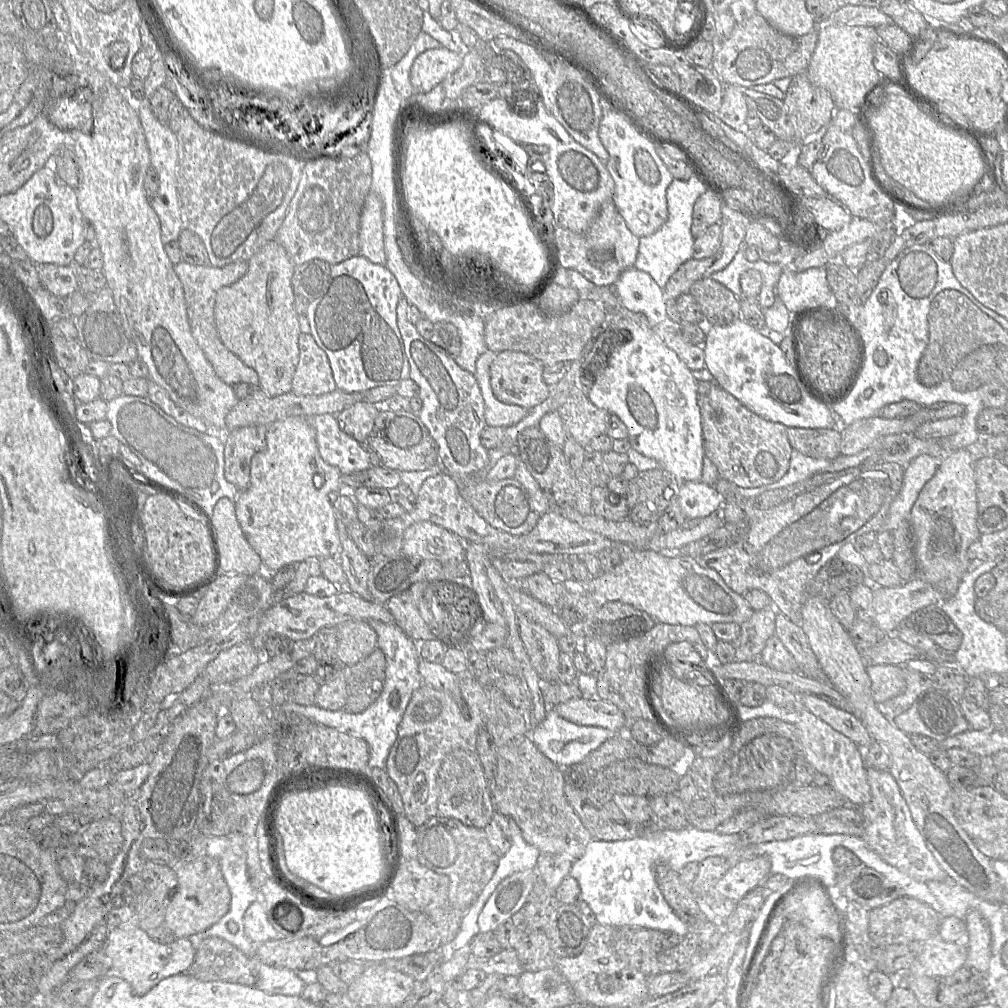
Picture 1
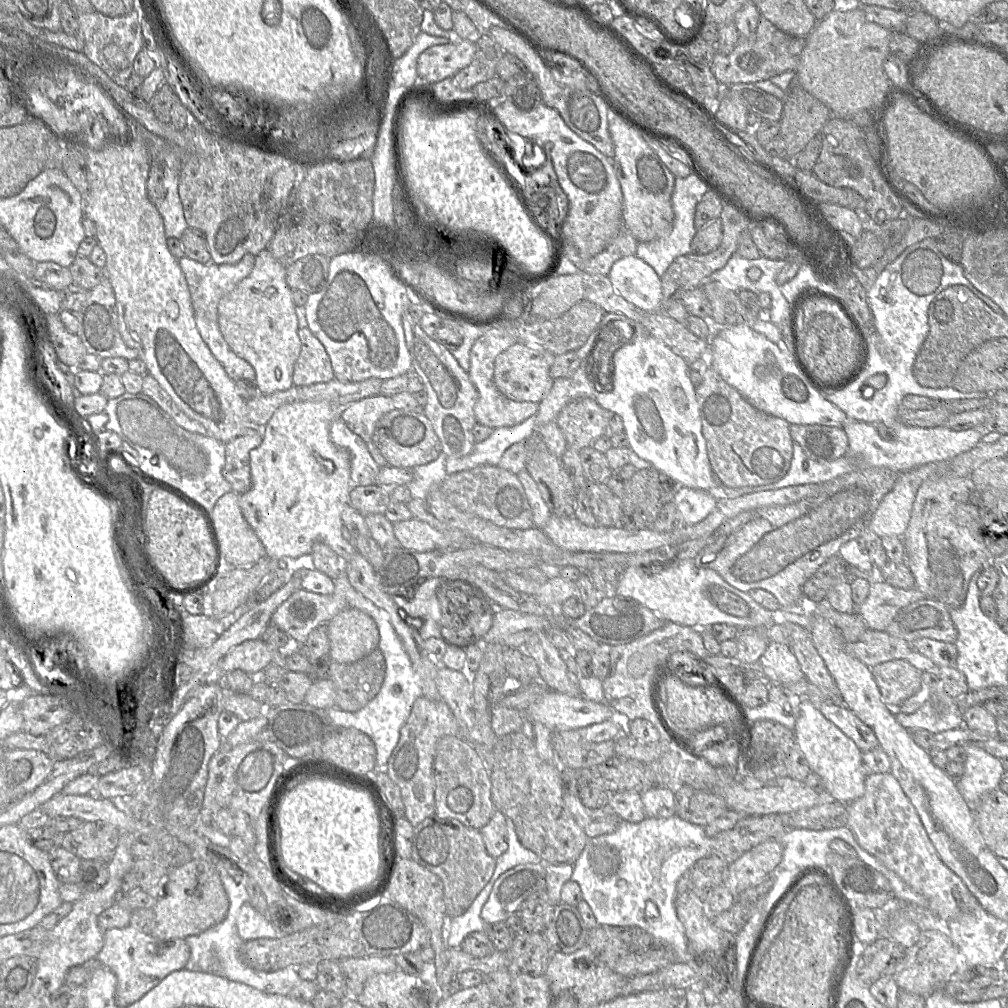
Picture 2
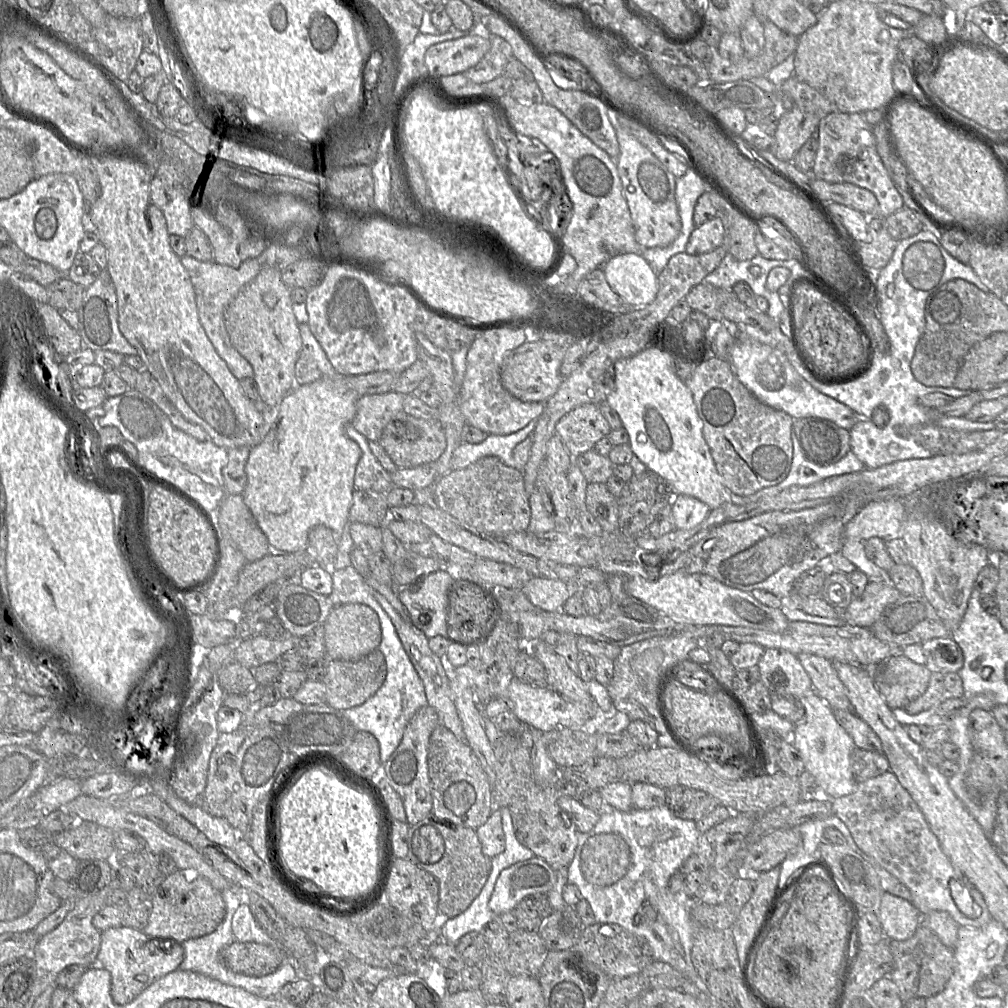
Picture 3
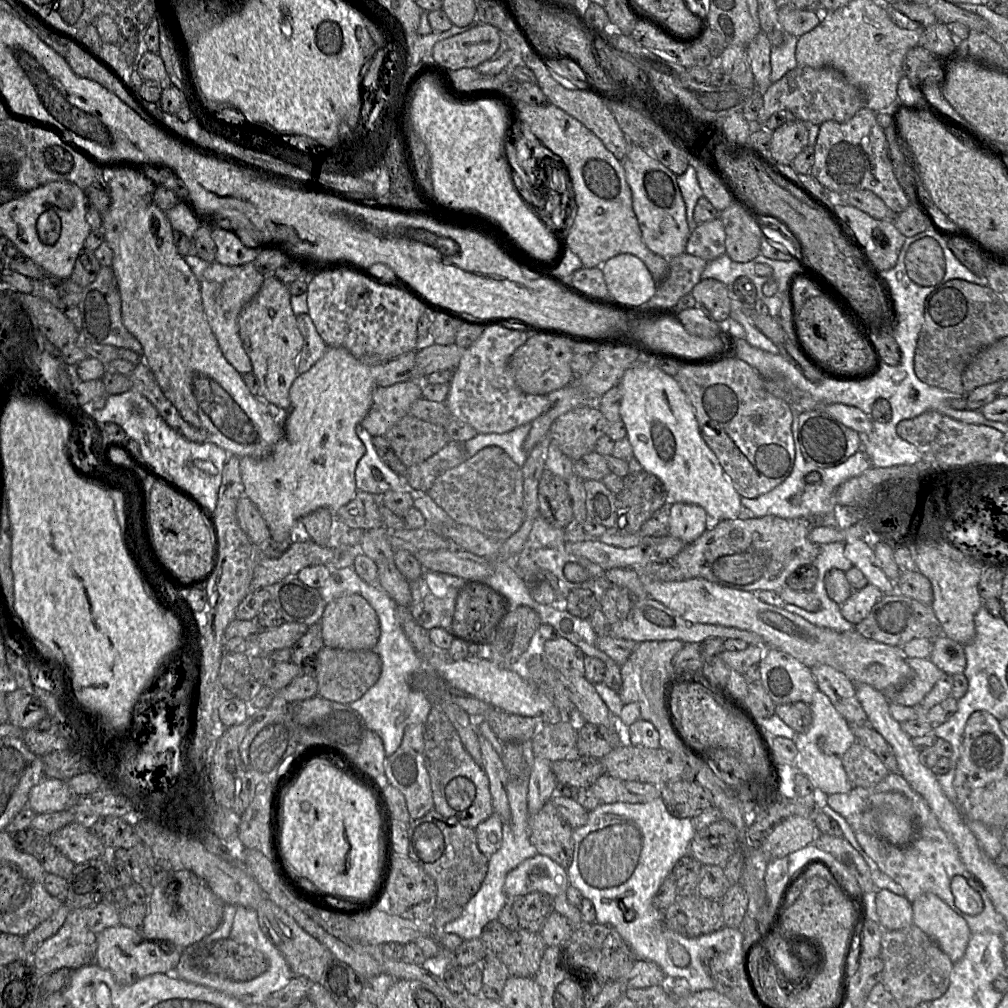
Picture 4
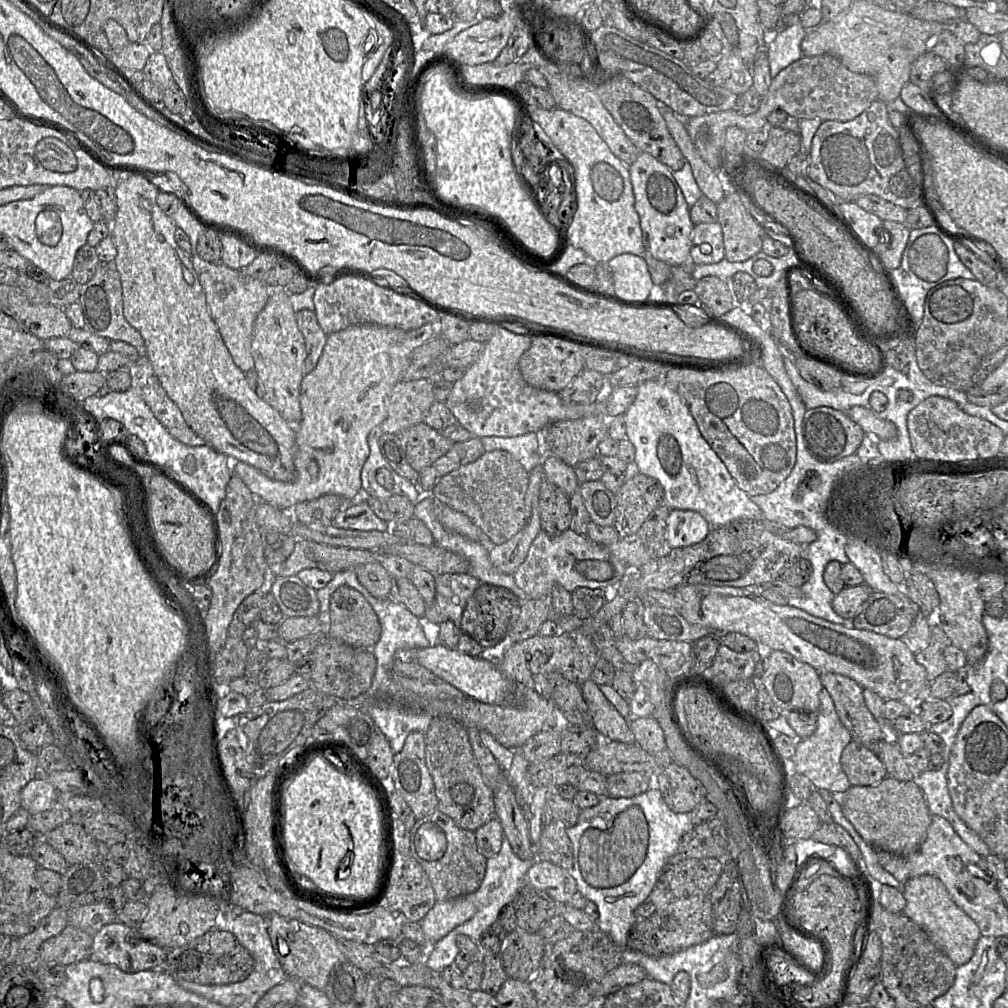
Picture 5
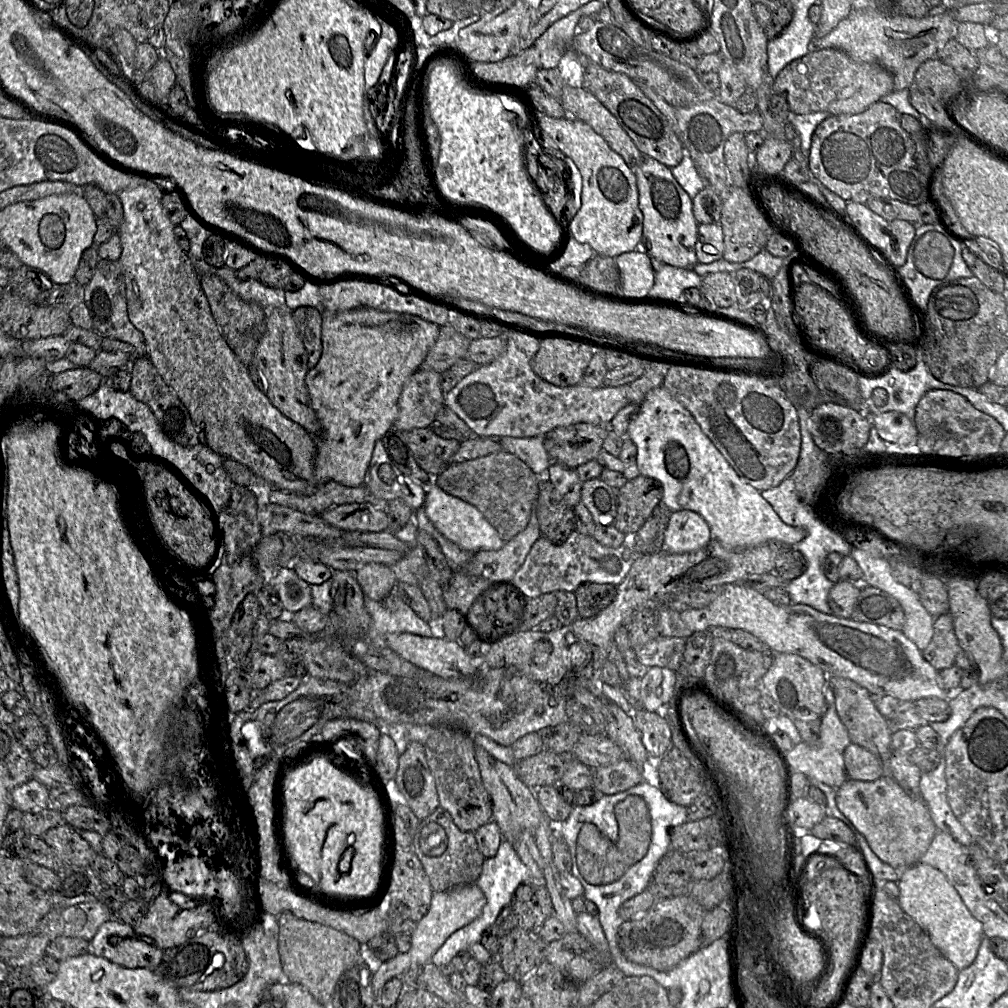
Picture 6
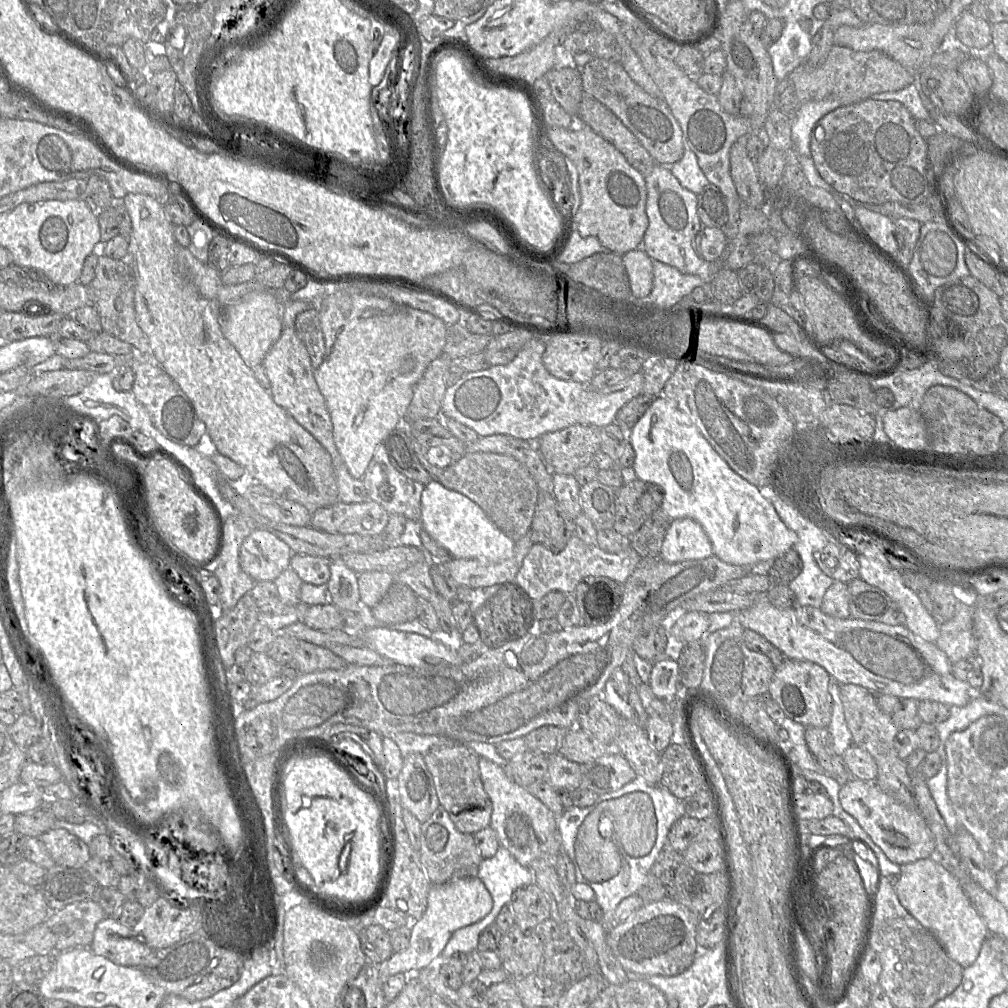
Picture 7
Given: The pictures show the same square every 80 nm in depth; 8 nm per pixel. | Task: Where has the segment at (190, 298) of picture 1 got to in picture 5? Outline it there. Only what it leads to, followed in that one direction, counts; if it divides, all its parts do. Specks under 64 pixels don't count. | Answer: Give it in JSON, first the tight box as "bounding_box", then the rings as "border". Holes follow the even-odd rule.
{"bounding_box":[191,255,271,372],"border":[[[192,255],[191,260],[205,292],[209,313],[233,361],[243,372],[253,369],[251,341],[254,322],[265,307],[271,288],[262,279],[246,277],[242,270],[231,269],[222,262],[209,263],[198,255]]]}

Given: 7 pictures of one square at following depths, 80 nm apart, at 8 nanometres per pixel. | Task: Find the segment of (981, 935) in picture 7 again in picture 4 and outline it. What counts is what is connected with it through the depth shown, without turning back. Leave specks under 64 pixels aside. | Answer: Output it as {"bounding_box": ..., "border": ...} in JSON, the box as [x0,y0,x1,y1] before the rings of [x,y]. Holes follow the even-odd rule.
{"bounding_box":[912,893,972,963],"border":[[[924,893],[912,902],[913,924],[927,934],[939,948],[948,955],[953,963],[958,962],[965,954],[972,932],[959,914],[933,893]]]}

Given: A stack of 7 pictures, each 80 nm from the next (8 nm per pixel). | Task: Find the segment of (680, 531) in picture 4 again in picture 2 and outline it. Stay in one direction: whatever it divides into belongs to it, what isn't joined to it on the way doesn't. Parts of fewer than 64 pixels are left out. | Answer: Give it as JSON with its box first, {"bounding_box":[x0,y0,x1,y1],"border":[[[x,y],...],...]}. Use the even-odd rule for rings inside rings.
{"bounding_box":[673,486,717,525],"border":[[[682,486],[673,502],[685,524],[694,525],[704,520],[715,508],[717,499],[709,491]]]}

